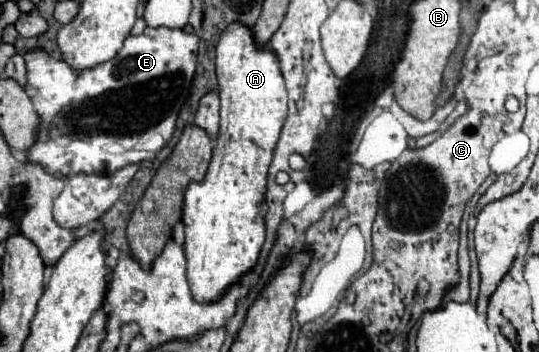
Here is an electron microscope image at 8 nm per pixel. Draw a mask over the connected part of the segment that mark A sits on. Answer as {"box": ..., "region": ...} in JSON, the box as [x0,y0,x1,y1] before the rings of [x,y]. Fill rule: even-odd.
{"box":[183,23,287,303],"region":[[[233,23],[233,25],[227,27],[227,31],[221,35],[221,39],[219,39],[219,43],[217,43],[217,81],[219,81],[219,97],[221,97],[221,129],[219,129],[219,135],[217,135],[217,141],[215,141],[213,159],[211,159],[211,163],[209,163],[209,169],[207,169],[205,179],[203,179],[201,183],[191,183],[191,185],[189,185],[189,189],[187,189],[187,193],[185,193],[185,207],[183,207],[187,281],[189,281],[193,299],[199,301],[199,303],[217,303],[217,301],[229,291],[231,285],[239,283],[241,277],[257,265],[257,259],[259,259],[259,253],[261,253],[261,247],[263,247],[263,241],[265,241],[265,223],[263,223],[263,217],[265,217],[267,207],[265,207],[265,203],[263,203],[263,197],[265,197],[267,169],[269,169],[269,163],[271,163],[271,157],[273,157],[273,149],[275,149],[275,145],[277,145],[277,141],[279,141],[283,121],[285,121],[285,117],[287,117],[287,89],[285,89],[283,75],[281,75],[281,71],[279,71],[277,57],[275,57],[275,53],[271,51],[271,47],[259,47],[259,45],[253,41],[251,29]]]}

